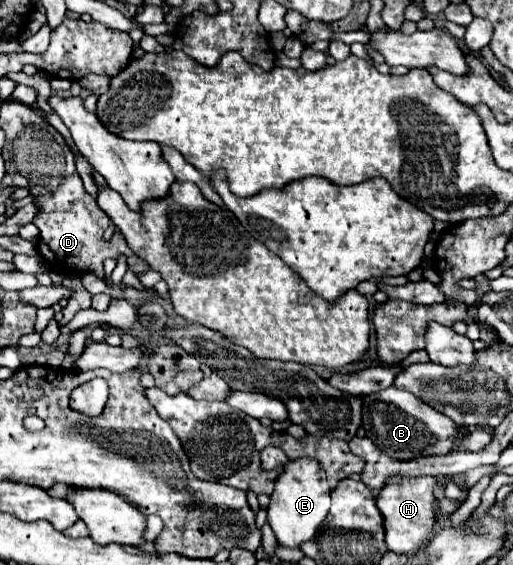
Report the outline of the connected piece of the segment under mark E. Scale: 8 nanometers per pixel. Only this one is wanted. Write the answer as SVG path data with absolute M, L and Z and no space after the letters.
M303 457L289 461L275 481L275 491L267 507L267 523L271 525L277 543L283 547L301 547L309 541L329 511L329 483L325 471L315 459Z

